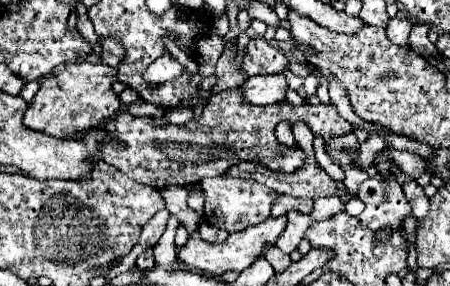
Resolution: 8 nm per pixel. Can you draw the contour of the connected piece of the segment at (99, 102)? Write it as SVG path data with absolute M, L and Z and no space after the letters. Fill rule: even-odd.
M68 62L56 74L46 76L40 82L40 88L30 102L24 124L34 130L42 130L50 136L68 138L74 134L88 132L92 128L100 128L108 118L112 118L122 102L114 92L112 84L116 82L116 70L104 64L92 62Z

